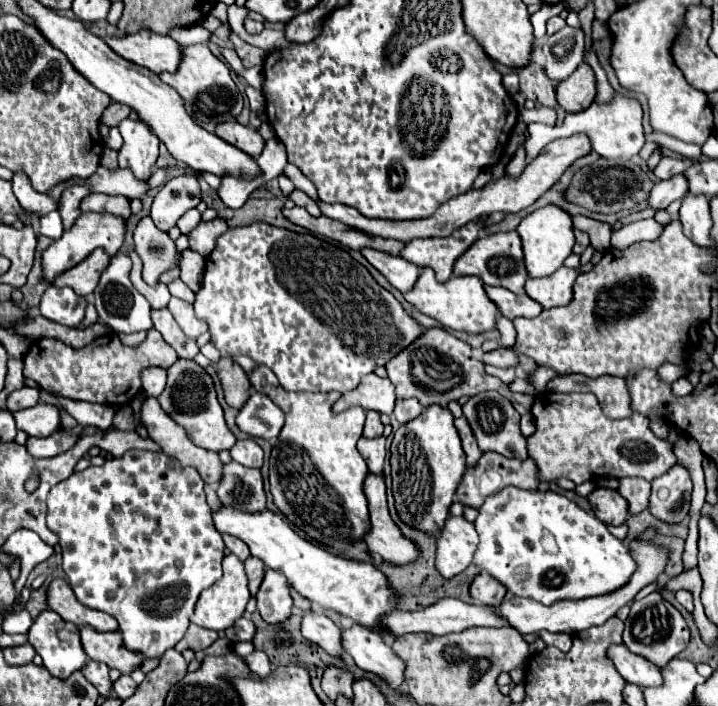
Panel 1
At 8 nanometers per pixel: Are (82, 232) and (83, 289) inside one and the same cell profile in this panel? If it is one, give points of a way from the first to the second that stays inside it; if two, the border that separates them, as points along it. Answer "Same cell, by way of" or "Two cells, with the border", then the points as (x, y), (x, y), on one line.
Two cells, with the border (54, 286), (55, 279), (58, 279), (59, 275), (75, 267), (75, 265), (79, 265), (95, 249), (103, 248), (112, 256)

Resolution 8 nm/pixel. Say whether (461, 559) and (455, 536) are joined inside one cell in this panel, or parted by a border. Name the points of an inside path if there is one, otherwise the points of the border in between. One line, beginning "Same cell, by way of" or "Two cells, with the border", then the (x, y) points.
Same cell, by way of (461, 548)

